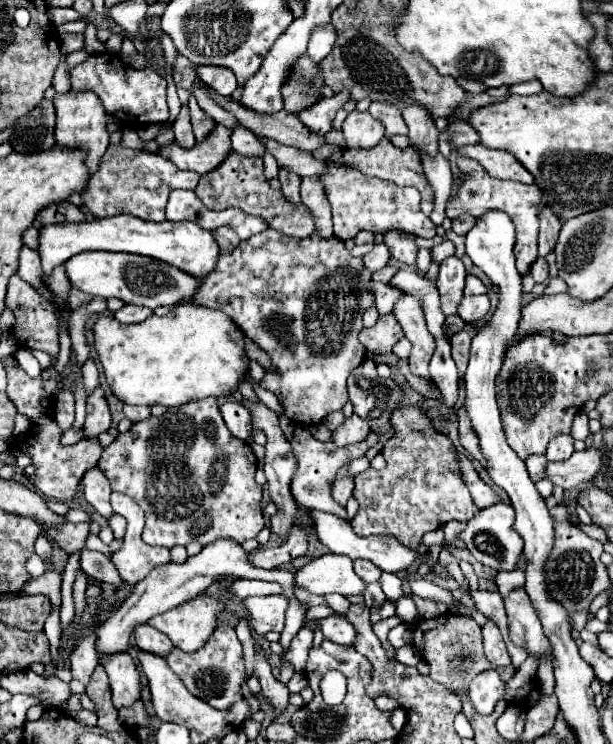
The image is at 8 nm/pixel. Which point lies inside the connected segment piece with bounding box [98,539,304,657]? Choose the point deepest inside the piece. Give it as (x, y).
(170, 585)

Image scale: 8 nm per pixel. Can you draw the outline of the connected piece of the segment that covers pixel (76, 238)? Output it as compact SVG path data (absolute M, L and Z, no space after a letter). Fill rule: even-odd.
M116 215L104 217L84 223L62 223L44 227L40 231L40 257L44 275L50 275L54 267L64 265L70 257L84 253L84 251L122 251L122 253L136 253L146 255L168 265L174 265L198 279L204 279L218 261L218 243L214 241L210 231L204 231L200 225L192 221L144 221L134 215Z

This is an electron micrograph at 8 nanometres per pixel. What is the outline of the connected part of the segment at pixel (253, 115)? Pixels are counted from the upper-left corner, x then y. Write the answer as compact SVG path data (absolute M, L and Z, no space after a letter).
M210 91L210 95L216 99L216 103L220 107L234 113L242 127L252 129L256 135L276 139L282 145L294 147L298 151L306 151L310 155L316 153L322 145L326 145L324 137L308 131L308 127L304 127L304 123L300 123L300 119L296 119L296 115L290 115L286 111L278 111L274 115L258 115L256 111L240 107L238 101L230 101L228 97L220 97L214 91Z

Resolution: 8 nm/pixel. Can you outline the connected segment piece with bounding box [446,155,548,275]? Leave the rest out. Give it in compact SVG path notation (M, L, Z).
M456 155L456 165L462 173L472 173L472 177L466 179L460 185L460 189L456 191L456 195L448 199L446 215L450 219L456 219L458 215L468 213L478 219L486 211L494 211L494 209L504 211L516 227L516 245L514 245L516 269L520 275L526 275L530 269L530 263L538 257L538 215L540 215L540 209L548 205L548 203L544 203L544 195L542 195L540 187L524 185L524 183L516 183L516 181L494 179L484 171L484 167L480 167L480 163L472 161L472 159L464 159L462 155Z

